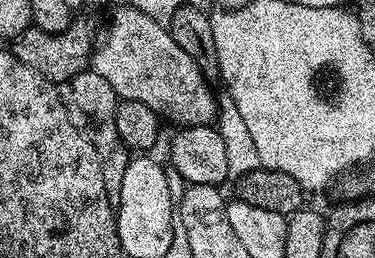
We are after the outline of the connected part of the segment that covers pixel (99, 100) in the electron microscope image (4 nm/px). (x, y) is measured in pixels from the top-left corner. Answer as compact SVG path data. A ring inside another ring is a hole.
M86 69L76 76L58 84L59 96L65 105L65 113L69 113L69 121L77 125L77 129L97 149L99 159L103 163L103 176L105 177L105 193L109 197L109 205L117 208L121 201L122 174L125 173L126 165L133 158L132 152L128 151L119 135L119 126L115 120L117 105L120 98L115 94L113 85L105 81L94 69Z

